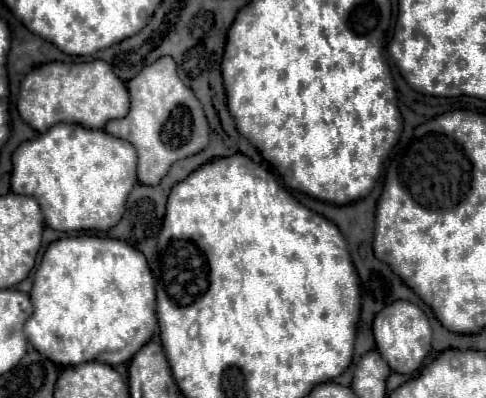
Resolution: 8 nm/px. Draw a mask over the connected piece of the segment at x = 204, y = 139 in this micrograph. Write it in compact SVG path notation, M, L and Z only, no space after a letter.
M169 56L145 66L131 82L127 82L127 88L131 94L131 110L127 118L111 120L105 132L135 146L139 156L139 182L157 186L173 162L193 156L209 144L209 124L199 100L195 98L193 90L187 88L177 76L175 60Z

